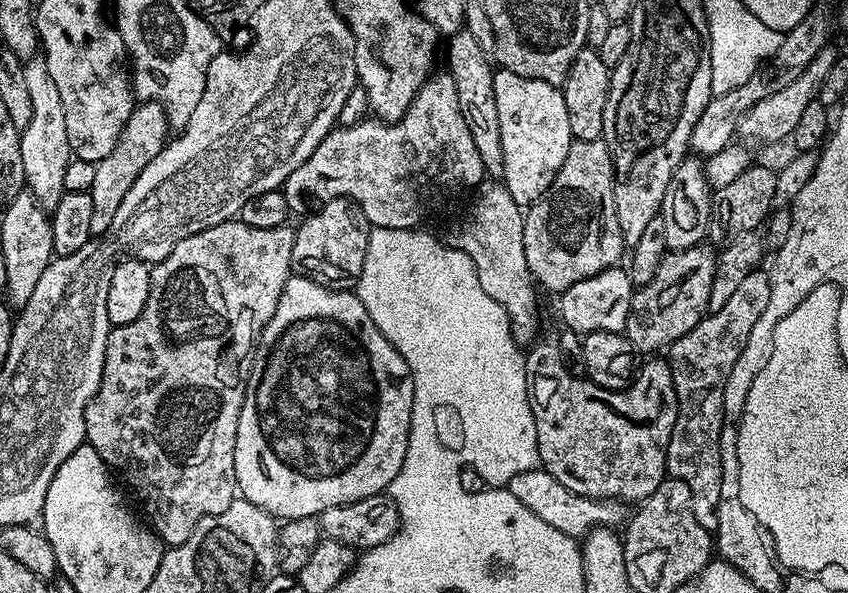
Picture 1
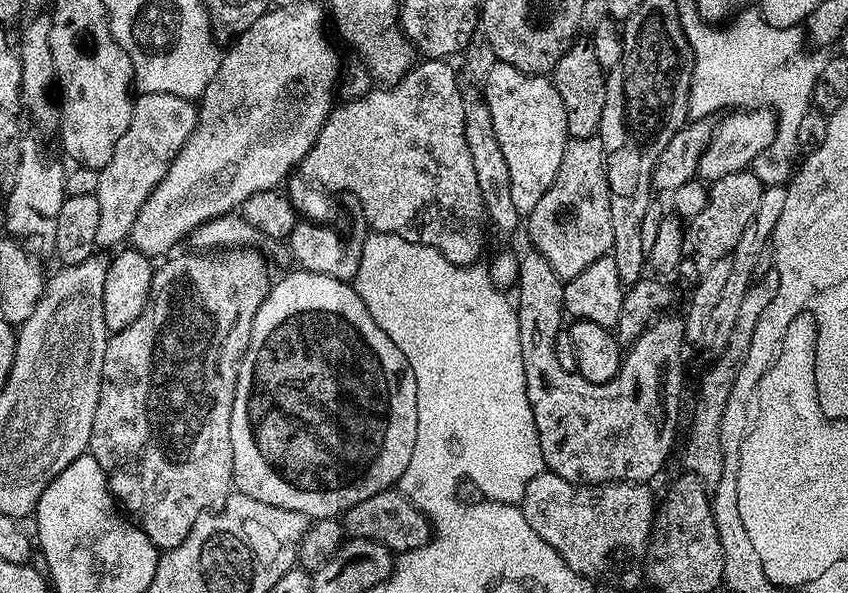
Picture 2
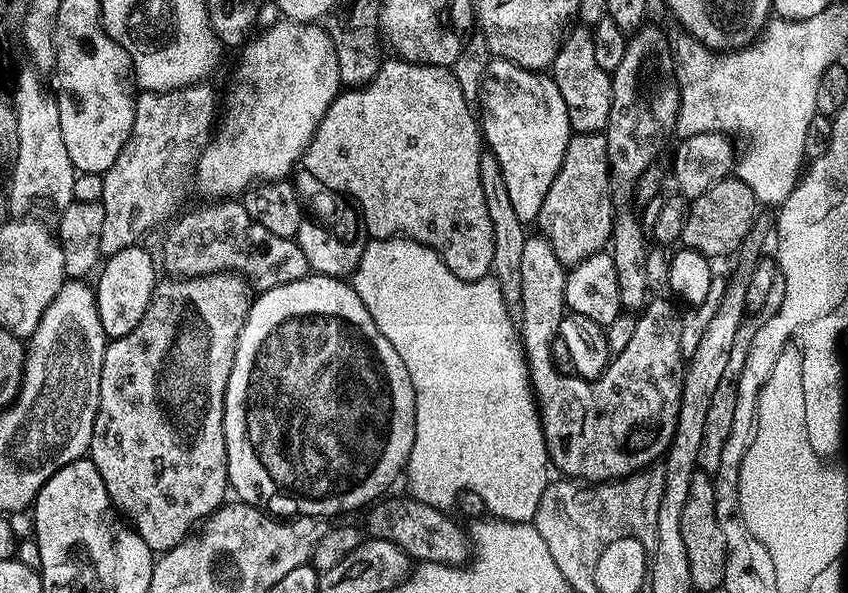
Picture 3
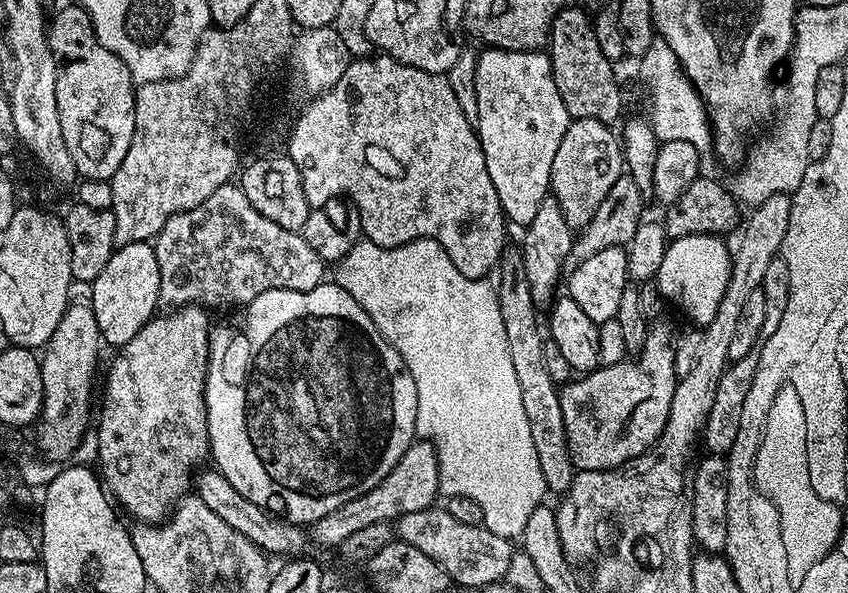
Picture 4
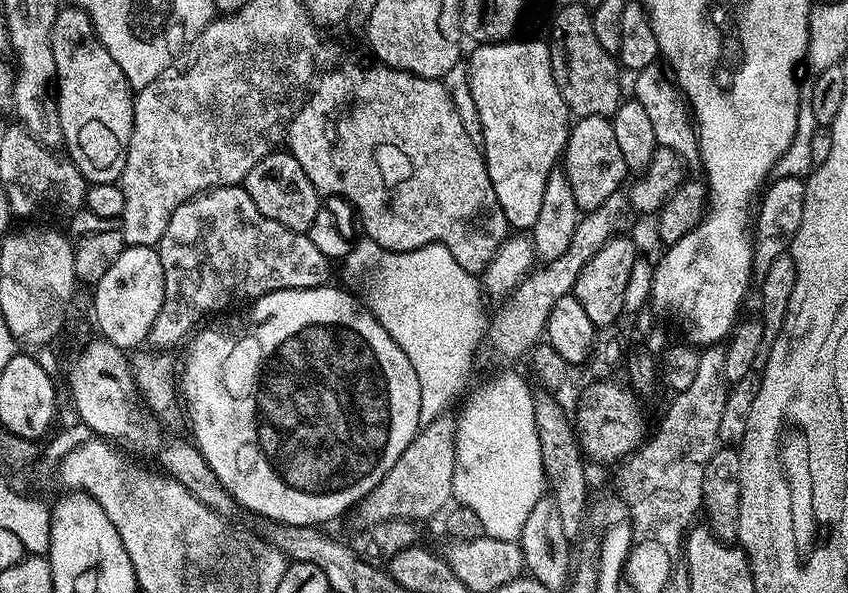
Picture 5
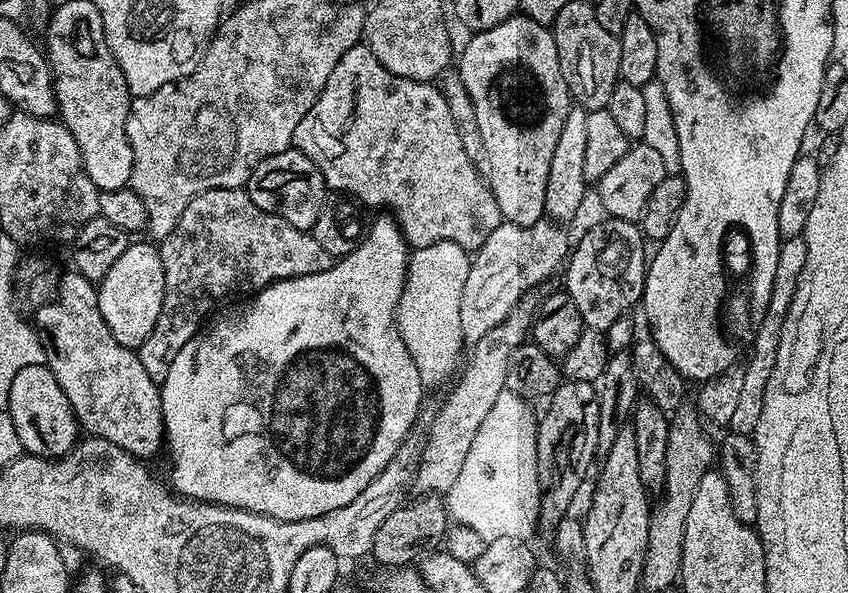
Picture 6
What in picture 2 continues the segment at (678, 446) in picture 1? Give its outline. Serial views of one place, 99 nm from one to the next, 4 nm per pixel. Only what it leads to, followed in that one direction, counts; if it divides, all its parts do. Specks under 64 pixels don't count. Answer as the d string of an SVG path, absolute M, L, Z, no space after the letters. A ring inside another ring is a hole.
M774 270L759 277L749 287L746 297L742 298L742 303L738 308L738 319L734 324L728 347L724 349L720 357L715 359L716 364L707 372L704 385L700 388L700 397L697 398L696 405L692 408L692 421L688 424L688 437L684 440L683 467L694 473L705 486L714 486L718 478L722 478L722 442L720 441L722 412L726 410L730 387L745 358L746 350L749 349L754 327L760 320L764 309L768 308L770 302L773 301L777 289L778 274Z

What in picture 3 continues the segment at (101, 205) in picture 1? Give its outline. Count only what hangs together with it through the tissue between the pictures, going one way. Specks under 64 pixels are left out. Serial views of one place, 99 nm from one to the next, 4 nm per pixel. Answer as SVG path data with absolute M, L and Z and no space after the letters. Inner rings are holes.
M208 82L188 84L185 88L175 88L169 92L141 91L137 95L132 132L128 136L128 141L122 146L118 158L114 158L114 166L110 166L110 170L103 173L104 185L100 203L106 210L106 218L102 222L101 257L107 258L118 254L118 250L139 245L143 241L140 239L155 224L168 219L171 221L185 207L184 199L187 198L192 184L194 188L198 165L201 163L209 140L214 135L214 125L217 120L218 100L216 104L216 92Z

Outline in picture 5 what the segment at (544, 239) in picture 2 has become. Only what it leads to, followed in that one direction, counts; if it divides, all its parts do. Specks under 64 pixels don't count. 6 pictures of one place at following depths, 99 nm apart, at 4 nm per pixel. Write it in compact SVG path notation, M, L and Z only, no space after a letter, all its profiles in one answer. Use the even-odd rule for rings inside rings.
M582 116L571 125L562 166L570 178L574 200L584 214L602 206L606 198L617 195L625 183L624 175L629 175L630 172L622 149L618 147L618 138L614 138L614 126L606 116Z

